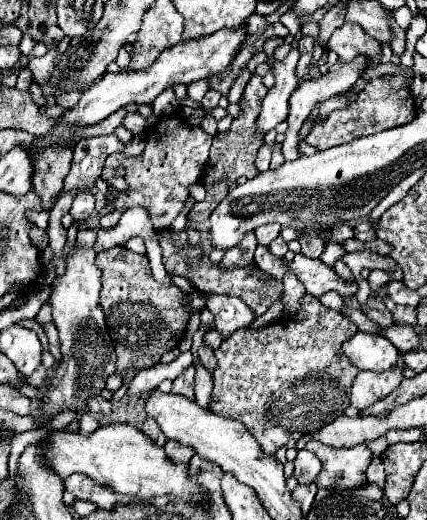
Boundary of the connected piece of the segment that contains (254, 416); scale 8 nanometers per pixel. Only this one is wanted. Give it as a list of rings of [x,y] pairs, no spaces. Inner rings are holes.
[[[305,296],[303,306],[295,316],[283,316],[273,324],[249,330],[241,328],[231,338],[227,338],[217,350],[217,368],[213,372],[213,402],[211,412],[239,420],[255,436],[265,454],[275,454],[291,438],[299,440],[307,432],[317,432],[319,428],[331,424],[349,406],[349,388],[359,370],[351,366],[347,356],[341,352],[341,344],[357,332],[357,326],[341,316],[339,312],[323,306],[317,298]]]

